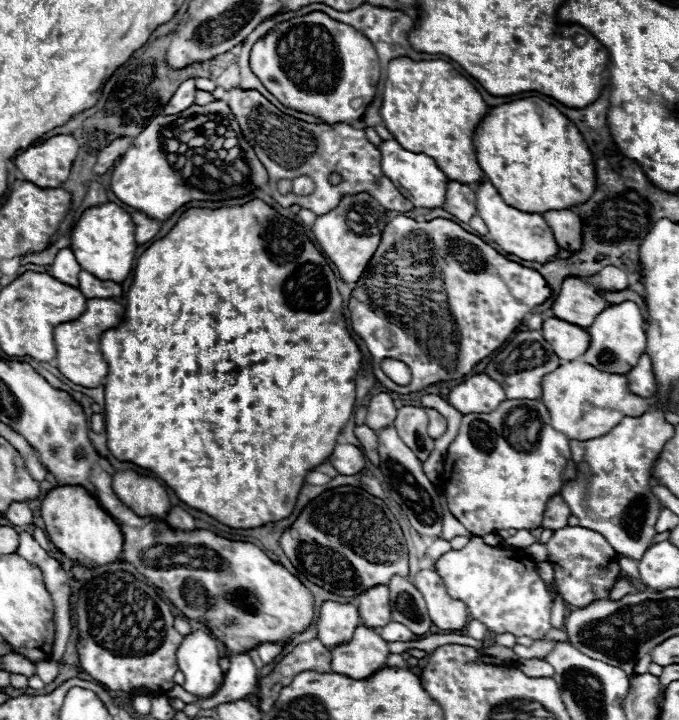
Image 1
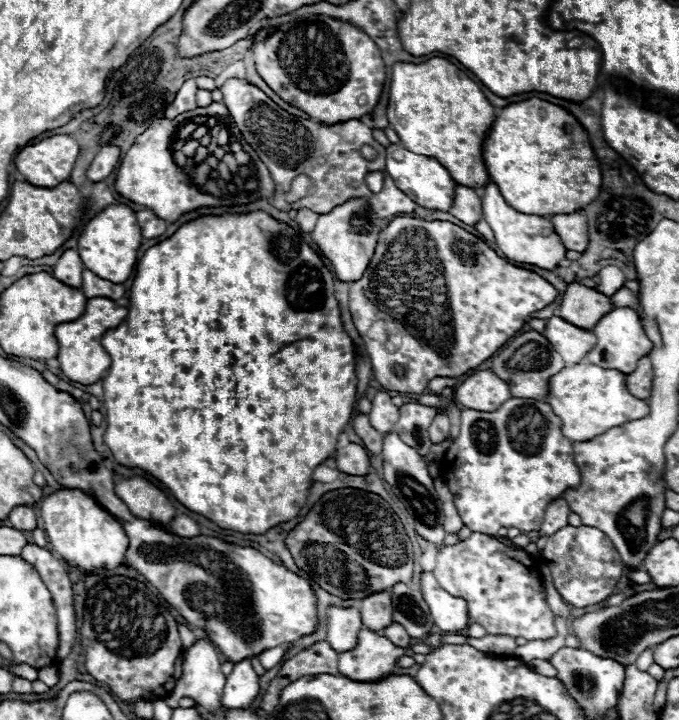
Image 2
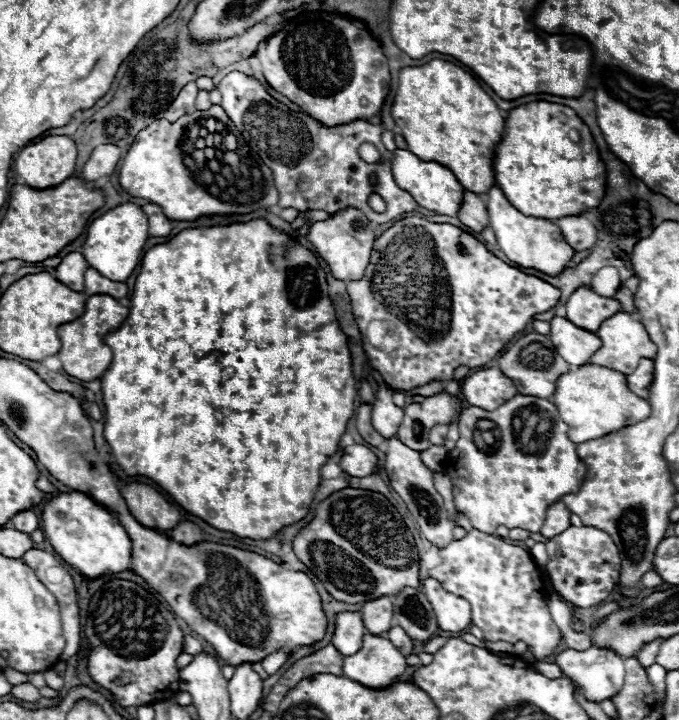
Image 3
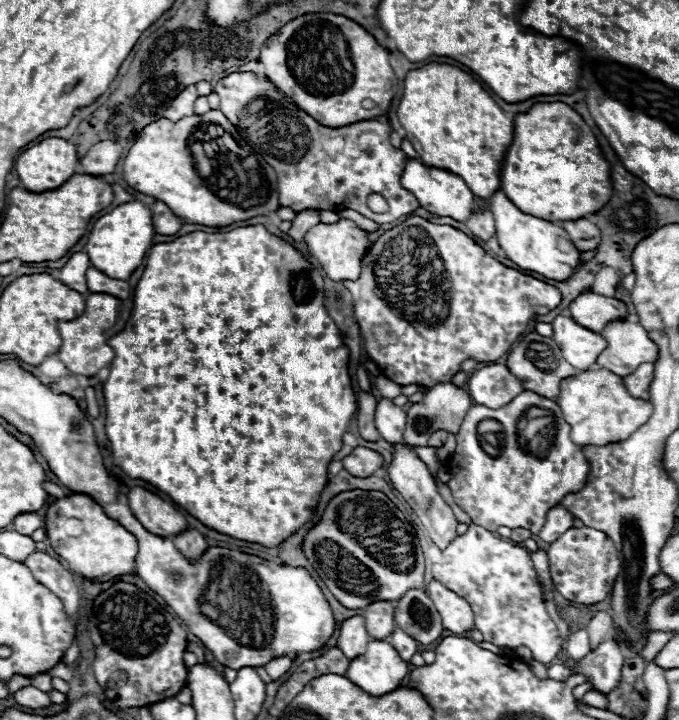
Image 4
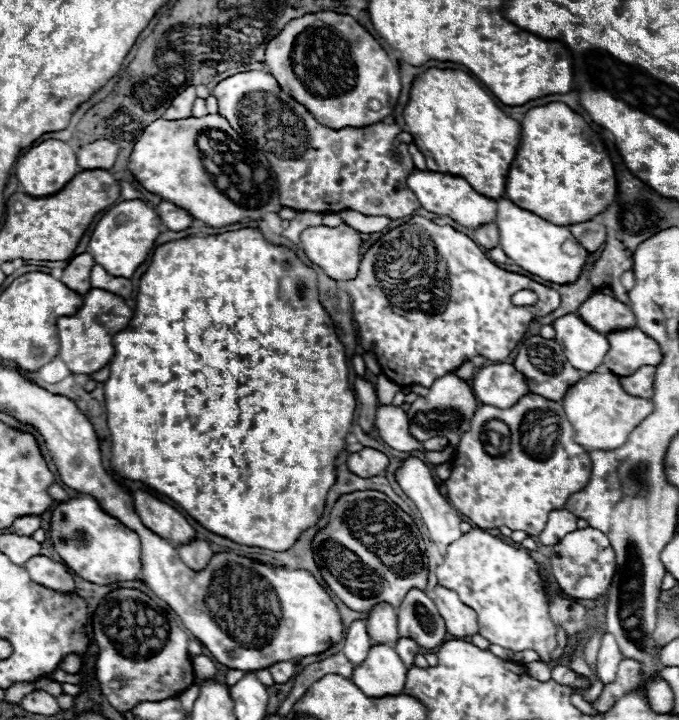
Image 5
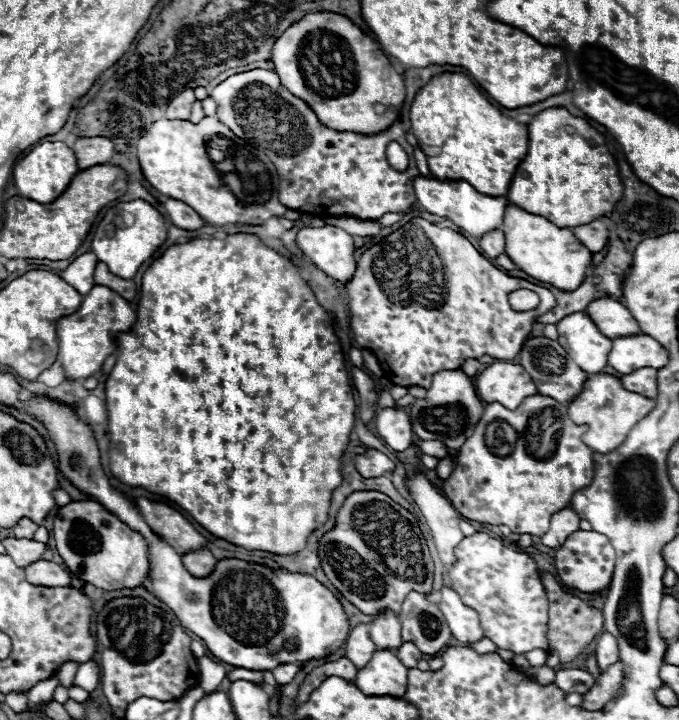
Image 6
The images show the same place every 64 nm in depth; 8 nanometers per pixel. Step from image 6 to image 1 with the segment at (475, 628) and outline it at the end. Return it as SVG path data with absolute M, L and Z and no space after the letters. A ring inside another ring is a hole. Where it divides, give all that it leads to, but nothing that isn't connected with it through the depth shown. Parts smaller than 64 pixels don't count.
M422 570L414 576L418 592L426 600L430 620L440 630L462 630L468 622L468 608L462 600L448 594L442 578L434 570Z

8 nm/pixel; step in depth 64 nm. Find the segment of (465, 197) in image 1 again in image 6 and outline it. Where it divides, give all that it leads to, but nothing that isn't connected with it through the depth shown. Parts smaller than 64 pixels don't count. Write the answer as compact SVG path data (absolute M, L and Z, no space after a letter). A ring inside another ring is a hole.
M496 228L496 230L492 230L492 232L486 232L486 234L478 240L478 244L480 244L480 248L484 250L484 254L494 260L500 252L504 252L504 234L502 234L500 228Z

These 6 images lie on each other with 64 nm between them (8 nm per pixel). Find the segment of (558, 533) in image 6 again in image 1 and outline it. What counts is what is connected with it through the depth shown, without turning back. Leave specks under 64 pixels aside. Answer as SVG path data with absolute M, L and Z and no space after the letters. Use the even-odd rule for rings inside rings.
M556 494L556 496L552 496L552 498L548 500L548 504L546 504L546 512L544 512L544 522L542 522L542 526L544 526L544 528L552 528L552 530L564 528L568 516L570 516L568 504L562 500L560 494Z

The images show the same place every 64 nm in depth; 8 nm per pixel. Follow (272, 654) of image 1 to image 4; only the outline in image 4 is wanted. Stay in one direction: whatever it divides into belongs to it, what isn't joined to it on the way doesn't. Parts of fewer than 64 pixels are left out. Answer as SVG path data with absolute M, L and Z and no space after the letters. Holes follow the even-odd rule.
M280 656L280 658L270 660L264 668L266 668L266 672L272 676L272 680L276 680L276 678L280 678L282 674L288 672L290 664L292 664L292 658L290 658L290 656Z

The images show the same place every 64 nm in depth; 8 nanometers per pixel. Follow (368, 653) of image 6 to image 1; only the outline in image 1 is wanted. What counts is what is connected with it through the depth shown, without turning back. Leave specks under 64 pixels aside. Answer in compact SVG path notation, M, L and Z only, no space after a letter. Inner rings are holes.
M326 600L320 606L320 616L318 616L318 640L326 648L334 648L336 644L348 642L354 634L354 628L362 624L358 608L354 604L342 604L342 602L332 602Z

